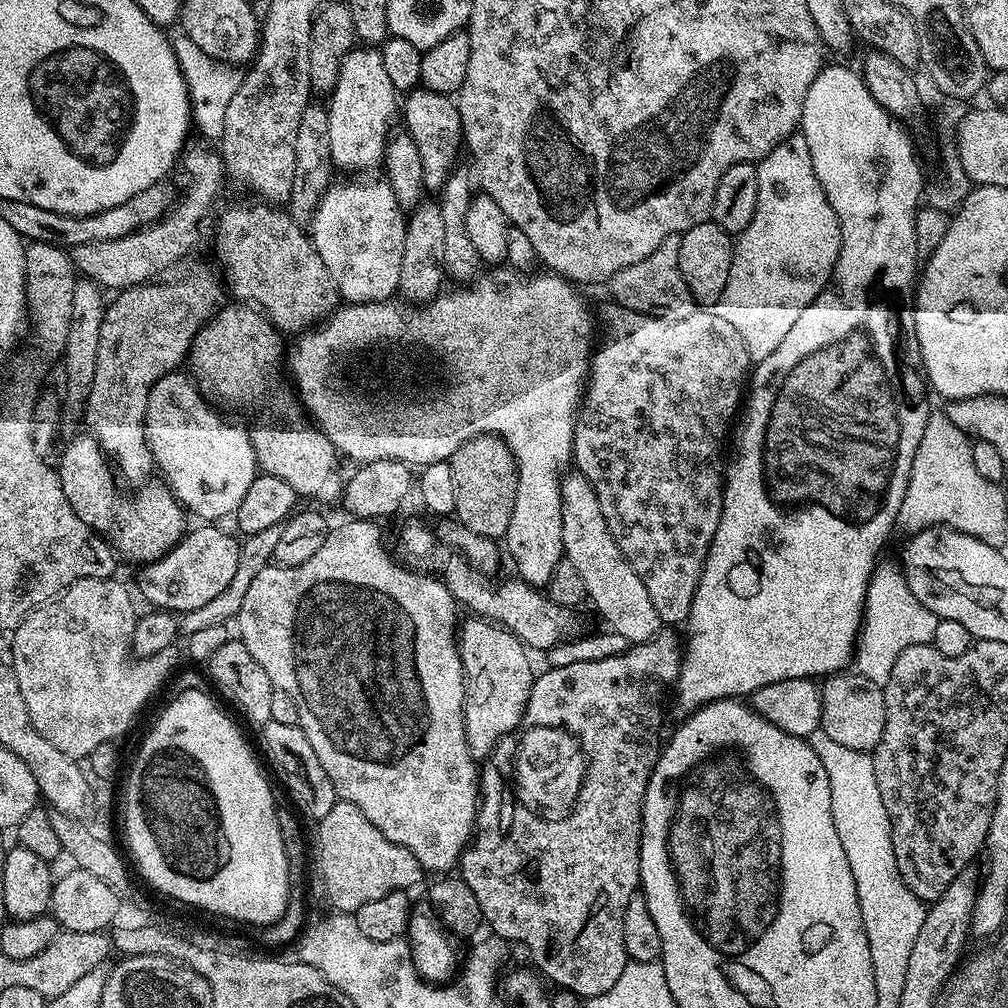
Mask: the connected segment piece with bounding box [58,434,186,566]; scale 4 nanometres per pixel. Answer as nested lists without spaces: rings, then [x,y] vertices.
[[[90,434],[83,435],[74,437],[65,448],[62,448],[62,455],[58,460],[58,479],[66,494],[66,502],[70,502],[74,514],[78,518],[82,518],[82,522],[86,522],[86,526],[90,526],[95,532],[99,532],[111,544],[112,551],[121,561],[133,560],[136,566],[143,566],[161,560],[184,537],[186,509],[176,501],[175,494],[163,482],[145,483],[137,491],[141,491],[137,496],[124,500],[123,494],[116,489],[118,480],[110,467],[109,457],[105,456],[103,450],[100,449],[100,443]]]

